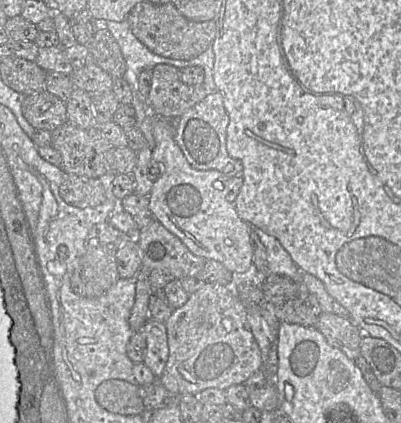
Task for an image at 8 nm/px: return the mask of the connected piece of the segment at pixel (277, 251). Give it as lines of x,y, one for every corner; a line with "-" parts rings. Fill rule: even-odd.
259,228
254,229
266,249
267,272
287,276
295,282
302,284
303,273
299,270
279,240

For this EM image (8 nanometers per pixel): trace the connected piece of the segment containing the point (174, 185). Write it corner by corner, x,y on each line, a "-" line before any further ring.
153,114
155,147
152,150
152,163
162,167
162,174
154,182
149,194
150,210
154,218
176,235
194,255
218,261
236,276
246,276
253,269
254,250
250,237
253,227
238,216
235,203
227,200
229,178
218,170
197,170
191,167
175,140
174,125
175,121

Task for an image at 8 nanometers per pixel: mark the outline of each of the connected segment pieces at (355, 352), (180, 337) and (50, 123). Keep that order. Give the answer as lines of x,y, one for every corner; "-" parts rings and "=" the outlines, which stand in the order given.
323,311
316,328
331,346
344,352
351,360
361,355
360,341
364,333
350,319
=
206,282
200,289
189,295
187,302
174,309
166,321
169,357
161,376
156,381
171,392
181,395
199,395
207,388
226,390
246,380
263,367
263,357
253,336
247,318
247,308
236,295
232,286
=
46,90
26,96
22,112
35,129
49,132
68,121
66,103

